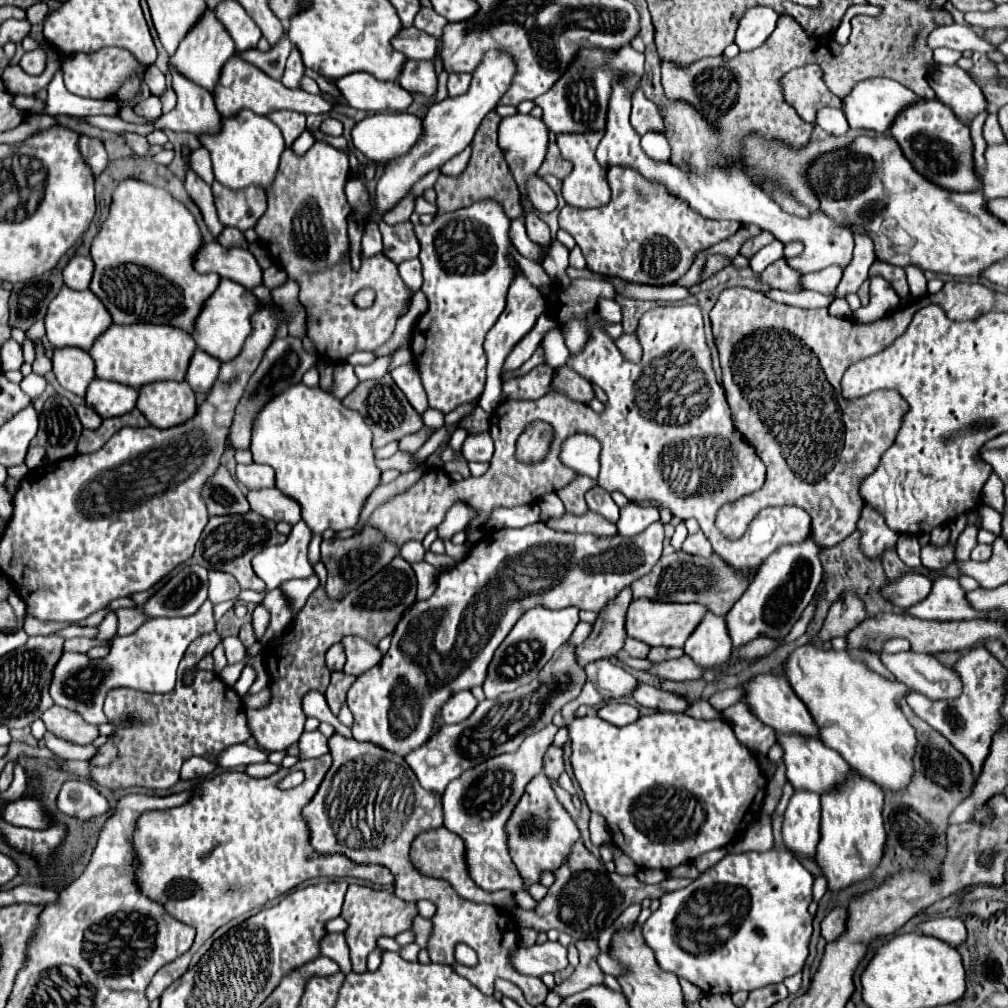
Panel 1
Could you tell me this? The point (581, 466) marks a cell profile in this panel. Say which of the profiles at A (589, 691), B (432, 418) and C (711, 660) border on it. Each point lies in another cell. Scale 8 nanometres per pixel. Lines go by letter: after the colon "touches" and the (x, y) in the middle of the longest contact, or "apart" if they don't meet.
A: apart
B: apart
C: apart

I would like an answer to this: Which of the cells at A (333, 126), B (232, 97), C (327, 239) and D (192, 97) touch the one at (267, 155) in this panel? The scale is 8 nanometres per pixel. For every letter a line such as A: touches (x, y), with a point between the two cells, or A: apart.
A: apart
B: touches (245, 108)
C: touches (277, 169)
D: touches (212, 133)

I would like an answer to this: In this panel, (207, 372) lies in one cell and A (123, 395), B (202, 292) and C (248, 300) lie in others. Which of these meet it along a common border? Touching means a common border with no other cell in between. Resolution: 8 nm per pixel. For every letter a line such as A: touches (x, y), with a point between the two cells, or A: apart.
A: apart
B: apart
C: touches (209, 354)

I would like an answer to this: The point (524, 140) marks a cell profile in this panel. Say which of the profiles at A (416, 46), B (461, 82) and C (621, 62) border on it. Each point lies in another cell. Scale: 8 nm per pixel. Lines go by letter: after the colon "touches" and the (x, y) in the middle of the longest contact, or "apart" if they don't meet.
A: apart
B: apart
C: touches (545, 123)

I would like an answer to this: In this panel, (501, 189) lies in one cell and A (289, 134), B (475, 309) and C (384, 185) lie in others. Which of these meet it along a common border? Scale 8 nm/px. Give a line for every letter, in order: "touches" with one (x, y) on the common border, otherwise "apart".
A: apart
B: touches (493, 201)
C: touches (479, 125)

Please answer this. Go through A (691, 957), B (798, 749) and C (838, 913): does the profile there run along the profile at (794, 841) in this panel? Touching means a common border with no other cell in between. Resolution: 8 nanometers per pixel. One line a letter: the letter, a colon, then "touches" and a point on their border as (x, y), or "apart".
A: touches (785, 846)
B: touches (808, 789)
C: apart

